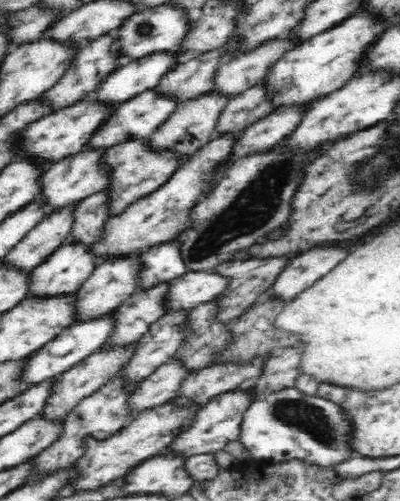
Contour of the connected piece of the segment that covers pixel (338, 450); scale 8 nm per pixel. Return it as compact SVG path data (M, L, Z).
M293 386L254 398L251 403L244 412L237 440L254 460L280 462L298 458L332 468L353 456L347 446L349 417L338 405L302 394Z

